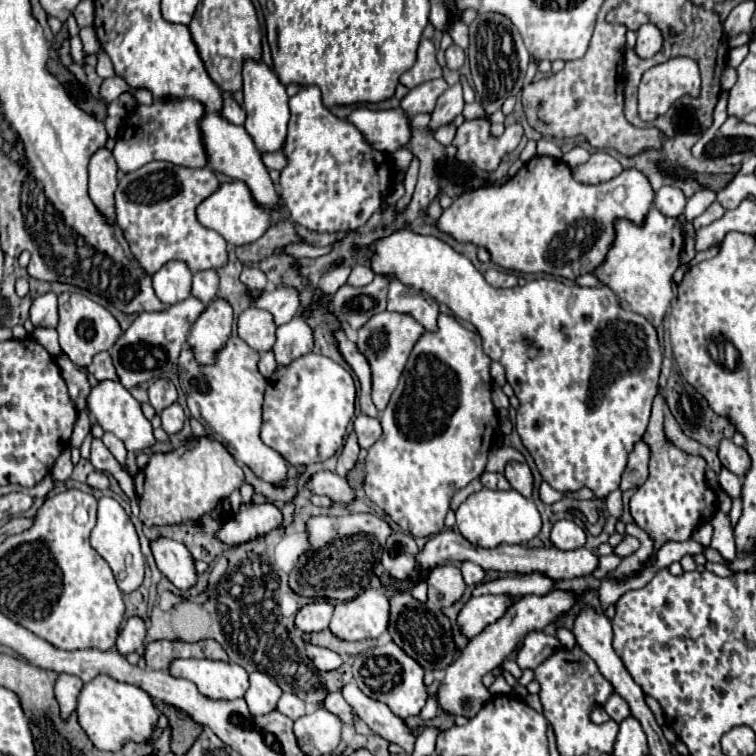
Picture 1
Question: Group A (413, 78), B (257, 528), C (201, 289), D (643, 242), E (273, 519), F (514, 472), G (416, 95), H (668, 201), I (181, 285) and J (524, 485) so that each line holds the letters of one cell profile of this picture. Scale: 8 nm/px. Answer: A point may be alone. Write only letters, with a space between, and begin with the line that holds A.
A
B E
C
D
F J
G
H
I

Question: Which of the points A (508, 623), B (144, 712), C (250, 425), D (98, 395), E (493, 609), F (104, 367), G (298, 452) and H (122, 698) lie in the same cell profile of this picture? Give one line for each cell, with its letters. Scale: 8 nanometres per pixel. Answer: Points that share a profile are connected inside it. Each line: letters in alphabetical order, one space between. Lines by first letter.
A
B H
C
D
E
F
G

